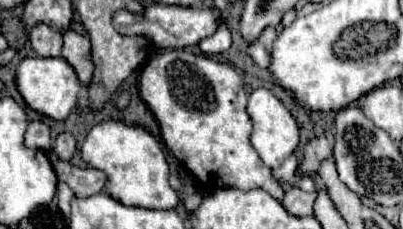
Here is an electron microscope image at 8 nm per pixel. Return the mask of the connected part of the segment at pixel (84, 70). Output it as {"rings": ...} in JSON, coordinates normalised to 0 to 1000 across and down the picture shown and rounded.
{"rings":[[[169,127],[159,144],[154,249],[164,266],[174,266],[174,284],[184,284],[184,301],[194,319],[194,345],[208,371],[218,371],[223,336],[228,336],[228,310],[233,310],[233,284],[228,284],[228,258],[223,258],[223,170],[179,135],[179,127]]]}

